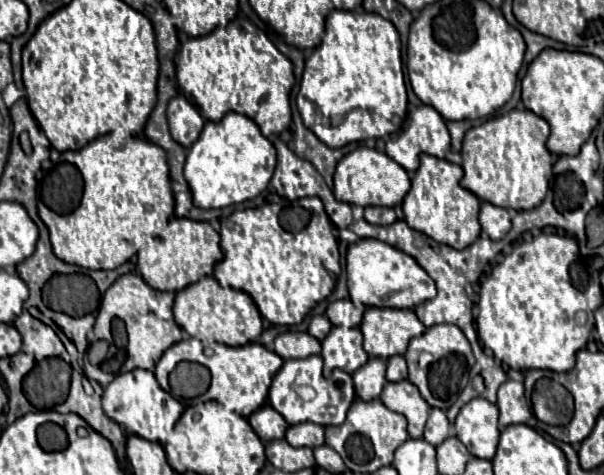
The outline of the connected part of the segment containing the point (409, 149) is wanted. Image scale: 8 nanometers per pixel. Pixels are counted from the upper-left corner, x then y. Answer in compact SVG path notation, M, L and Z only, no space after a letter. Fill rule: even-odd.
M419 105L415 109L409 111L407 115L407 123L397 131L397 133L391 133L389 139L387 139L387 145L385 145L385 153L397 161L405 171L413 173L417 167L419 167L419 155L421 153L429 153L433 157L439 157L443 159L445 153L449 151L449 131L445 127L445 121L443 117L429 105Z

